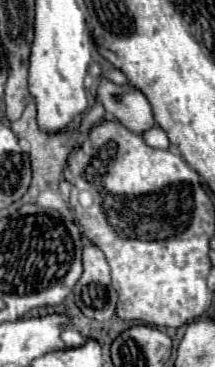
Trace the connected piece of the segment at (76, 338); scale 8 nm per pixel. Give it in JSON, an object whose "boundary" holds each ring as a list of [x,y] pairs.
{"boundary":[[[64,328],[62,330],[62,340],[64,340],[64,343],[68,347],[80,347],[86,343],[86,339],[78,332],[72,331],[72,330],[67,330]]]}

